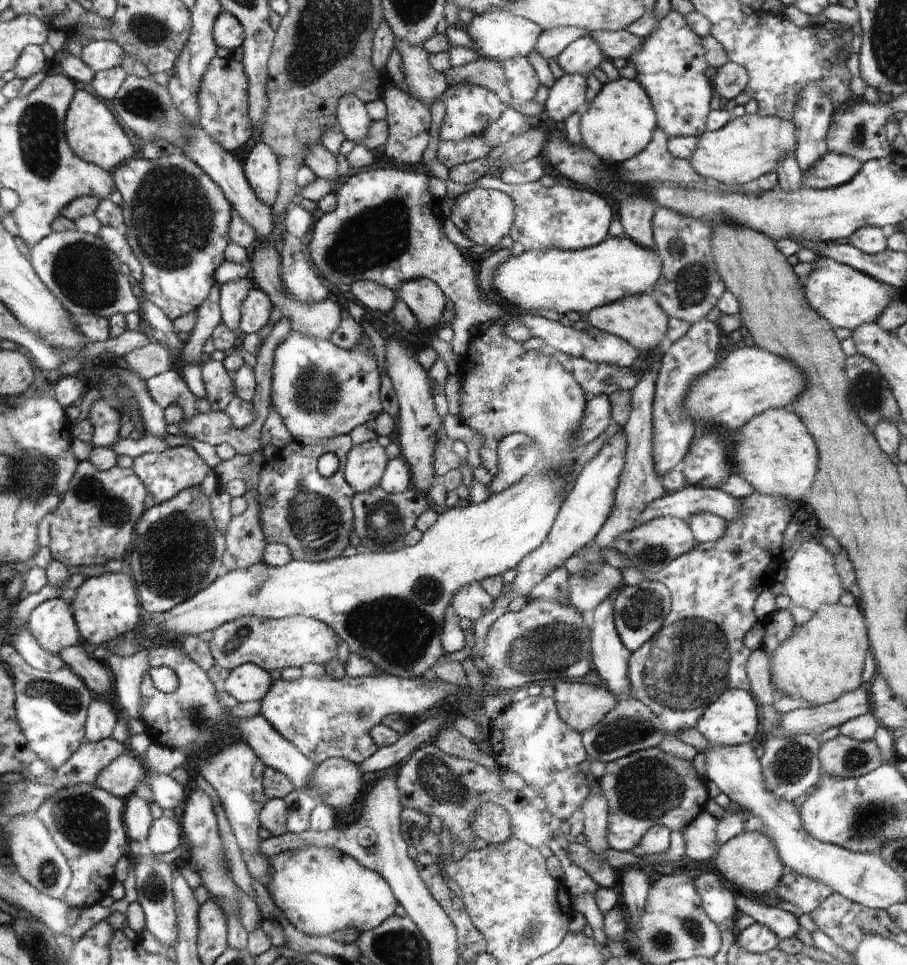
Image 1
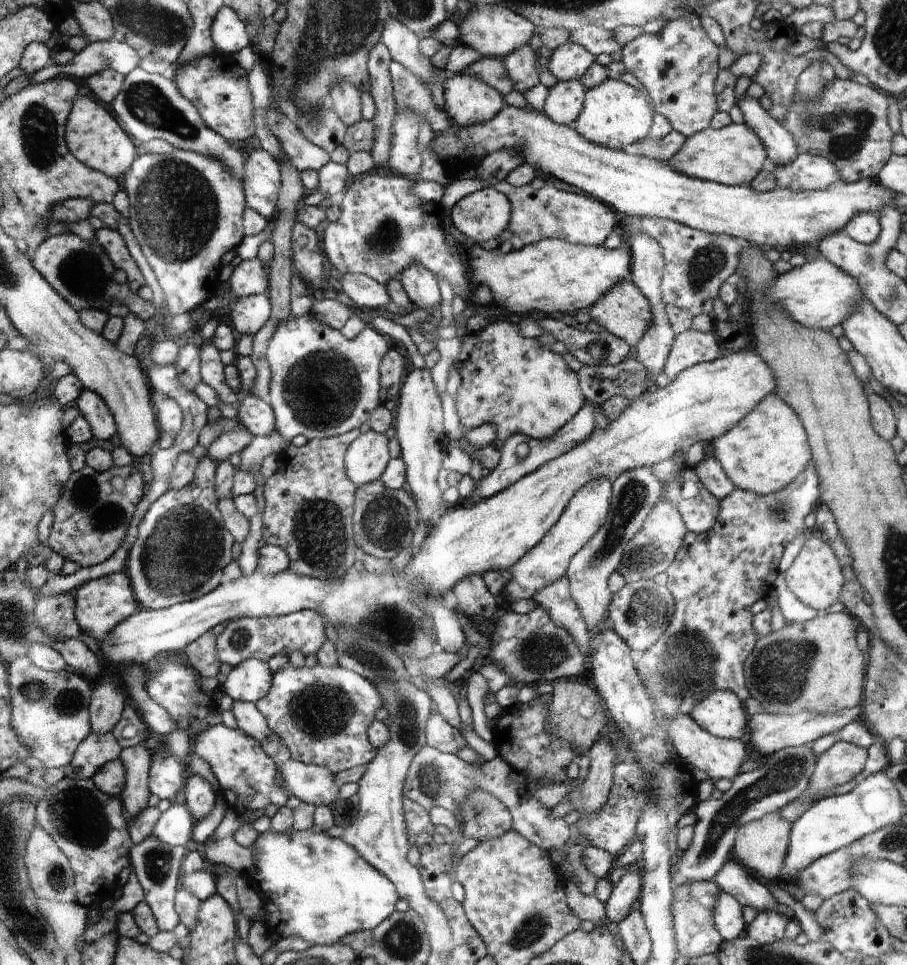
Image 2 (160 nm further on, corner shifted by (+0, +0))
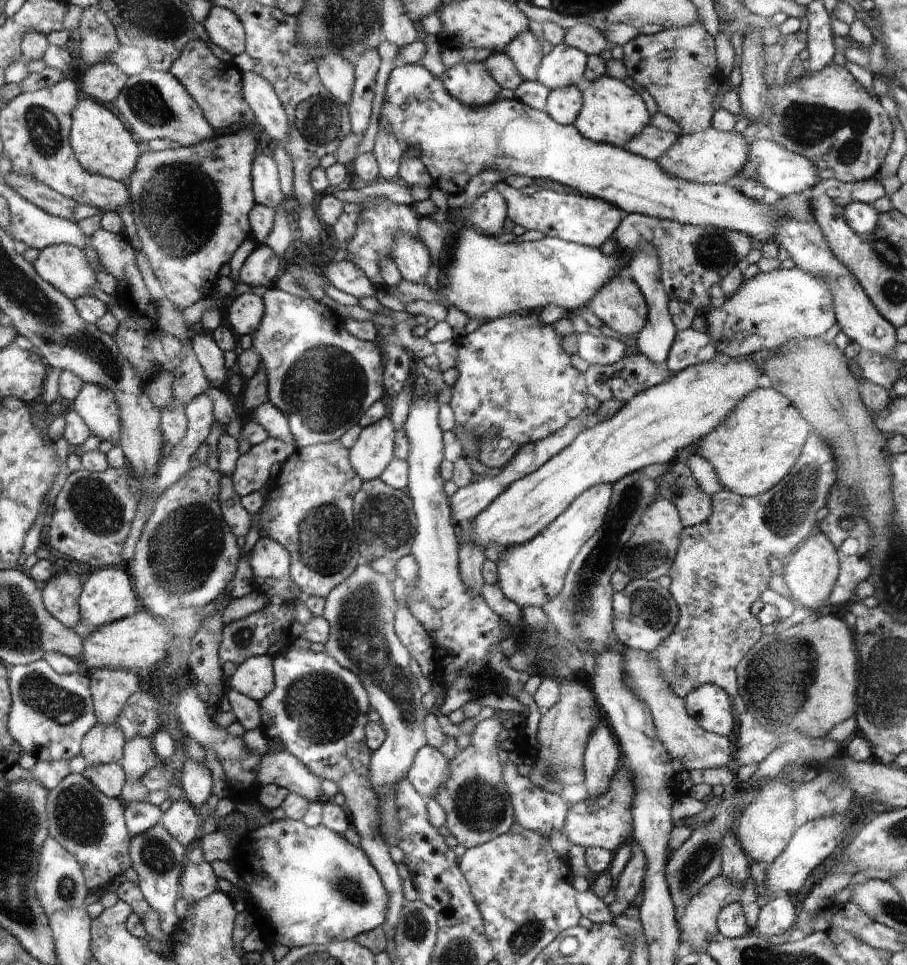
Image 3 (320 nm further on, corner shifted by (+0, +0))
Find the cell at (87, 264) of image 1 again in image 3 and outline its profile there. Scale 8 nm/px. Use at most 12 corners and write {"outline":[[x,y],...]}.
{"outline":[[52,245],[38,272],[73,302],[96,276],[77,246]]}

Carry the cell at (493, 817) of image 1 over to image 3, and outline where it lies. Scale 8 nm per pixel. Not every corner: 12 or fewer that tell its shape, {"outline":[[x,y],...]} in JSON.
{"outline":[[494,717],[449,760],[432,796],[464,848],[511,830]]}

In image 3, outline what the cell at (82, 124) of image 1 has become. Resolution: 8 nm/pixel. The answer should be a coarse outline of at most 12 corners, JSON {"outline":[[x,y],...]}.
{"outline":[[87,96],[71,147],[88,172],[122,182],[138,146],[122,122]]}

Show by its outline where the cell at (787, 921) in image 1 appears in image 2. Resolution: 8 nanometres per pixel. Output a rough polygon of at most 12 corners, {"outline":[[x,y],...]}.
{"outline":[[725,862],[714,881],[742,906],[776,910],[770,890],[736,862]]}

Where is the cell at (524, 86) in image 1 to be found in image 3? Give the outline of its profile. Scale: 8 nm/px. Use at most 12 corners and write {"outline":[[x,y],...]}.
{"outline":[[528,28],[507,44],[523,81],[537,80],[542,39]]}

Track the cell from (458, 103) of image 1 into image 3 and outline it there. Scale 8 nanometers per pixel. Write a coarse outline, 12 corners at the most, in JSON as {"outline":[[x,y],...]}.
{"outline":[[480,61],[459,62],[439,79],[473,107],[494,103],[500,84]]}

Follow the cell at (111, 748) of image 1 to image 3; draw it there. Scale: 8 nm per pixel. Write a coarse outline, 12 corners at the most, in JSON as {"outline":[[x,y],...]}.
{"outline":[[96,723],[82,739],[87,766],[118,763],[125,736],[115,724]]}

